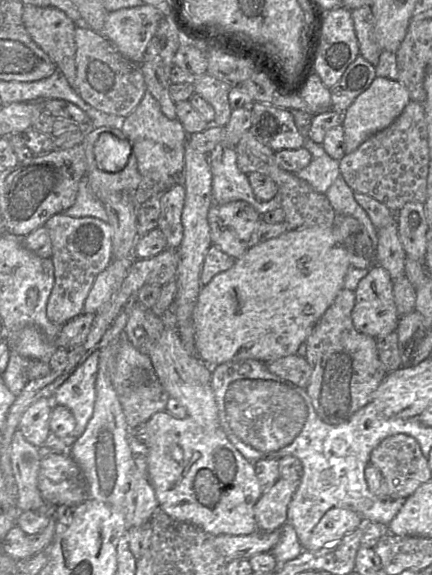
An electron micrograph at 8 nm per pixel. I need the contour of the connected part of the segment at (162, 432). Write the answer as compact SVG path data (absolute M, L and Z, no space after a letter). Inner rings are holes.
M164 410L154 414L140 427L139 436L145 448L147 477L154 489L159 508L167 515L216 537L259 532L254 518L254 506L264 490L256 477L255 464L242 456L223 431L209 433L192 417L178 419Z

